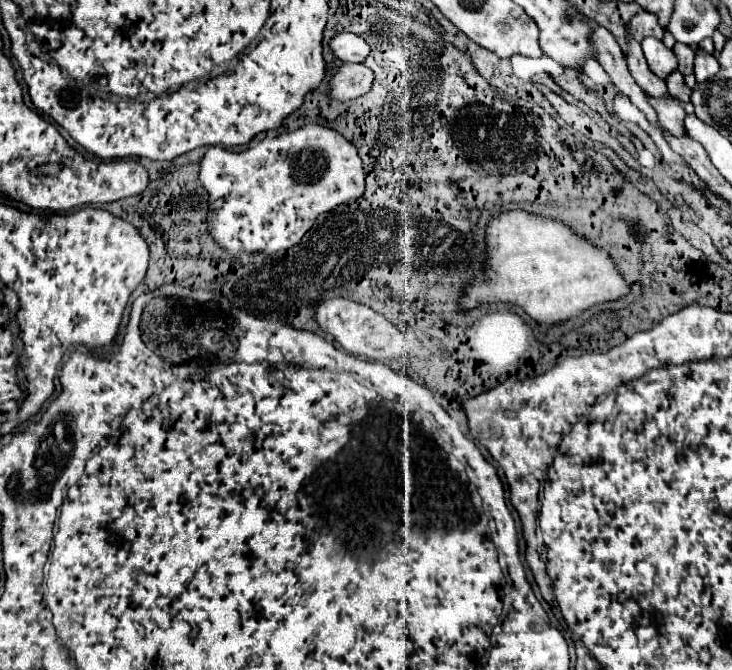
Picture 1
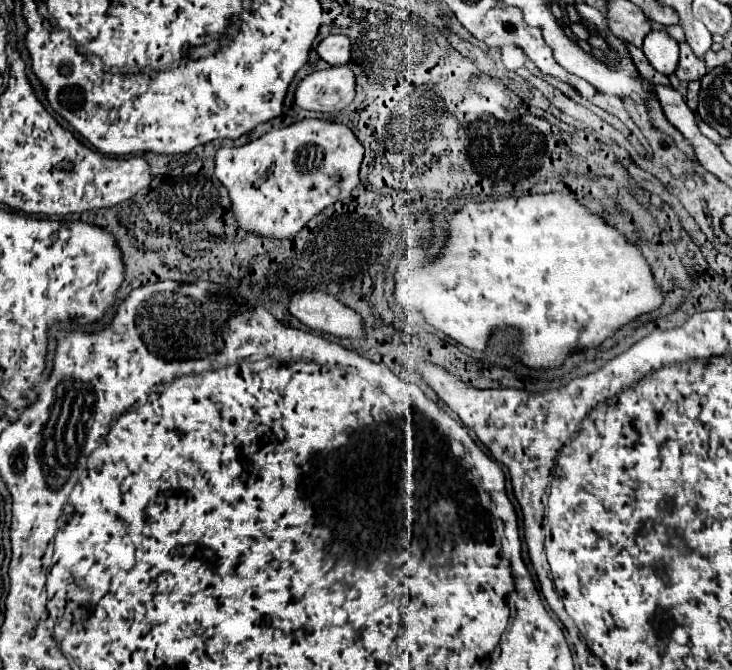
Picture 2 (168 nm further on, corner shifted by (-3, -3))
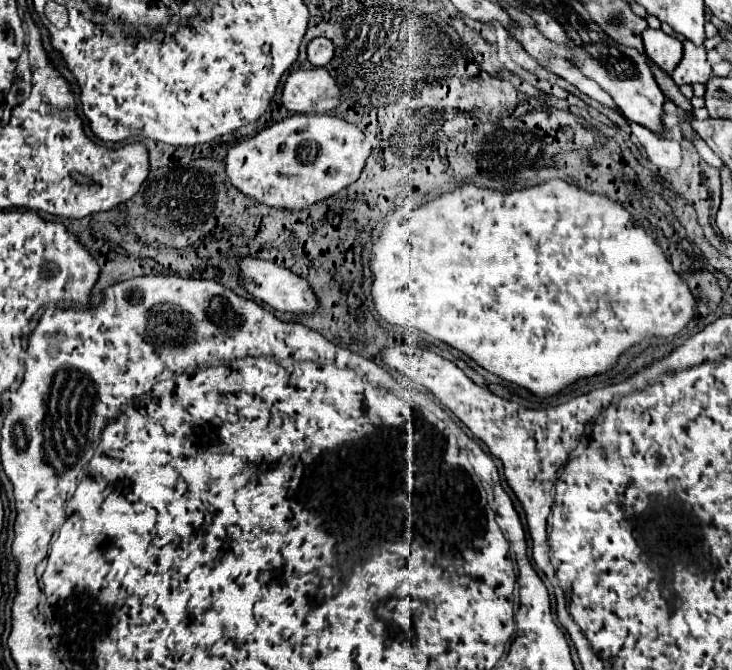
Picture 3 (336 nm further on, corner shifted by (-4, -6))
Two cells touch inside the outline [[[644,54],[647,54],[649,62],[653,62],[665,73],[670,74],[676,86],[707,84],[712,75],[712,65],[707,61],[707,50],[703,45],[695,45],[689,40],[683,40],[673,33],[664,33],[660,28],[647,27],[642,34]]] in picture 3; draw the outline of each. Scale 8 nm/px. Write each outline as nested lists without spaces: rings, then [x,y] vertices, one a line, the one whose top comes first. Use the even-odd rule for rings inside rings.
[[[647,27],[642,34],[644,54],[649,62],[653,62],[665,73],[670,74],[675,70],[683,55],[683,39],[673,33],[664,33],[660,28]]]
[[[683,40],[683,55],[681,61],[670,73],[676,86],[707,84],[712,75],[712,65],[707,61],[707,50],[703,45],[695,45],[689,40]]]

